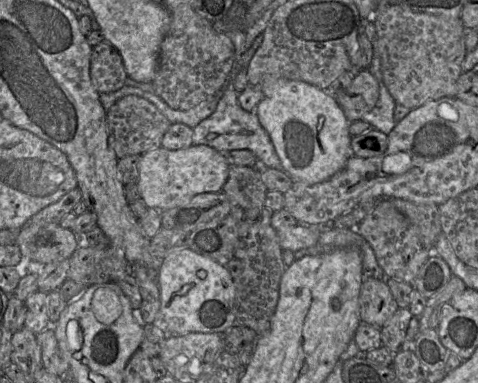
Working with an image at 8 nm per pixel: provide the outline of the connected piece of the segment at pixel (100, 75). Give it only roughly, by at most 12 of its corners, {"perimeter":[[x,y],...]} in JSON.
{"perimeter":[[103,40],[92,48],[90,79],[98,93],[127,77],[121,55]]}

